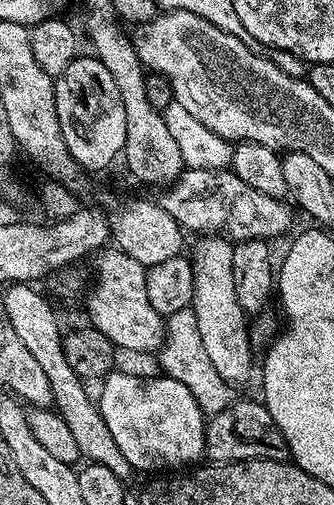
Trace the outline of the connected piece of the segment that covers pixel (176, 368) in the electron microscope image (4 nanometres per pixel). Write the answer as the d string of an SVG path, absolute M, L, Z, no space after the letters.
M192 307L179 310L167 317L165 342L159 349L160 356L160 371L164 375L175 378L175 382L183 382L183 386L187 386L187 390L191 390L191 394L195 394L195 398L201 404L202 412L206 414L221 412L225 409L225 405L230 403L230 385L215 370L215 366L211 364L211 358L207 356L207 351L203 348L203 341L199 336Z

